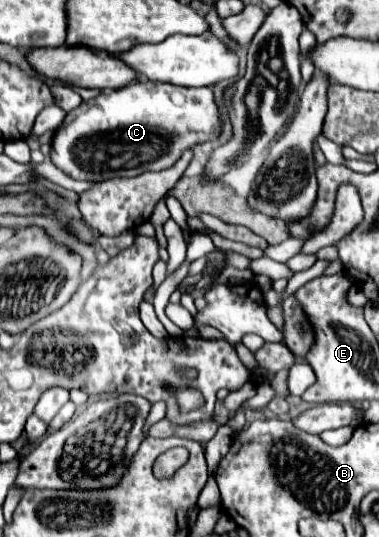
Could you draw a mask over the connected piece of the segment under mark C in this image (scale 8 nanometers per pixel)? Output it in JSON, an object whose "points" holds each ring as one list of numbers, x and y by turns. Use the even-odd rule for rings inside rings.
{"points":[[137,81,133,85,127,85,125,89,103,91,95,99,85,101,77,109,69,111,65,121,61,123,61,129,57,129,53,137,51,161,63,173,81,181,101,183,113,177,137,177,145,171,169,169,187,149,217,139,221,135,221,127,223,119,211,87,189,89,171,83]]}

